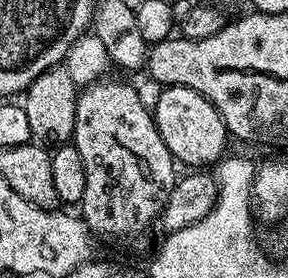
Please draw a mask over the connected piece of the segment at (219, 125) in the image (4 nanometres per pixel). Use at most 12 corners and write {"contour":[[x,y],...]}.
{"contour":[[192,87],[152,101],[179,166],[213,166],[227,152],[220,111]]}

